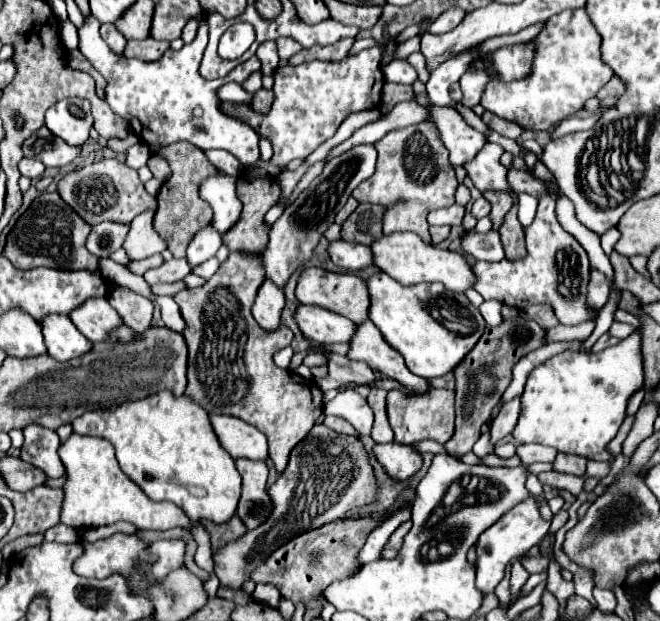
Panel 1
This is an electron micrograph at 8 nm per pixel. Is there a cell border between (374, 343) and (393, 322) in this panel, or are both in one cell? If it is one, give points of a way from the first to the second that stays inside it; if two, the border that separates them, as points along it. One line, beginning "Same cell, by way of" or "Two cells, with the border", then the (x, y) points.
Two cells, with the border (369, 319), (380, 330), (384, 340), (404, 357), (408, 370), (412, 374), (416, 374), (416, 376), (428, 379)

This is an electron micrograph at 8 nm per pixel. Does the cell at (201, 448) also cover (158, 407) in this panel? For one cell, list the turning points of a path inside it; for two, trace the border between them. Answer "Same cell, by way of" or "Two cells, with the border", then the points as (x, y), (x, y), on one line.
Same cell, by way of (180, 423)

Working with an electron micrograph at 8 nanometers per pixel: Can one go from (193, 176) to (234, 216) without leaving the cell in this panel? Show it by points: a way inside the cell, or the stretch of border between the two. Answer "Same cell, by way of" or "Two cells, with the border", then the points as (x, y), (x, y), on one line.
Two cells, with the border (211, 223), (211, 219), (213, 218), (212, 207), (204, 199), (200, 198), (199, 191), (200, 186), (209, 177), (220, 175), (221, 173)

